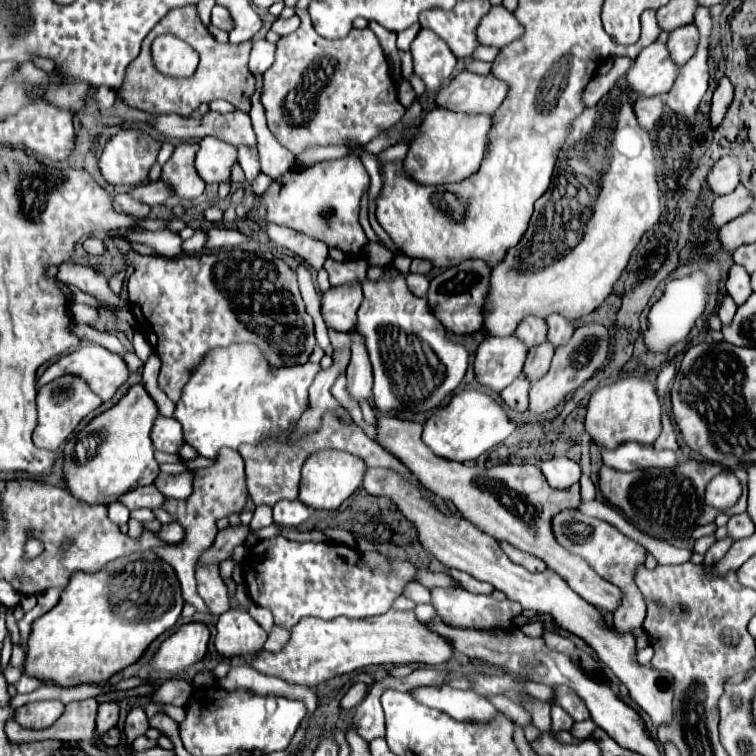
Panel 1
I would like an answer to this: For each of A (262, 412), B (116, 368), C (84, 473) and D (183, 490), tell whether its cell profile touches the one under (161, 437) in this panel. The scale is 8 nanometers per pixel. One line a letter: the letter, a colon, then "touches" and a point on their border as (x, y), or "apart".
A: touches (181, 427)
B: apart
C: touches (151, 430)
D: apart

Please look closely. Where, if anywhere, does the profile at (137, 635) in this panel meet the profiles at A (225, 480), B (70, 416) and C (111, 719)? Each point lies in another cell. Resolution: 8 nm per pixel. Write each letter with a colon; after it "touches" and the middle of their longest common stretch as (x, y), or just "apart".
A: touches (174, 572)
B: apart
C: apart

